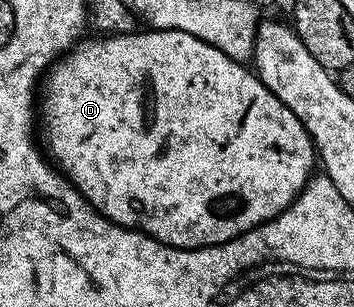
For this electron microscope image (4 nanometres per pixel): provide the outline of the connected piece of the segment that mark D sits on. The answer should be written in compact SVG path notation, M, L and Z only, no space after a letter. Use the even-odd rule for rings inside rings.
M146 27L143 30L143 33L135 31L94 35L91 41L79 40L73 49L63 53L50 66L40 85L40 141L45 152L52 158L53 164L81 193L82 198L110 221L115 221L126 229L147 233L160 243L183 251L203 249L209 245L231 241L232 238L247 233L249 229L280 216L305 189L307 181L316 169L314 141L300 123L300 119L296 119L296 115L292 115L292 111L288 111L288 107L284 107L284 103L280 103L280 99L276 99L276 95L272 95L272 91L264 87L257 72L251 71L243 62L234 61L224 55L224 51L204 43L204 39L196 39L195 35L178 29L160 30ZM146 85L150 88L150 118L146 118Z

